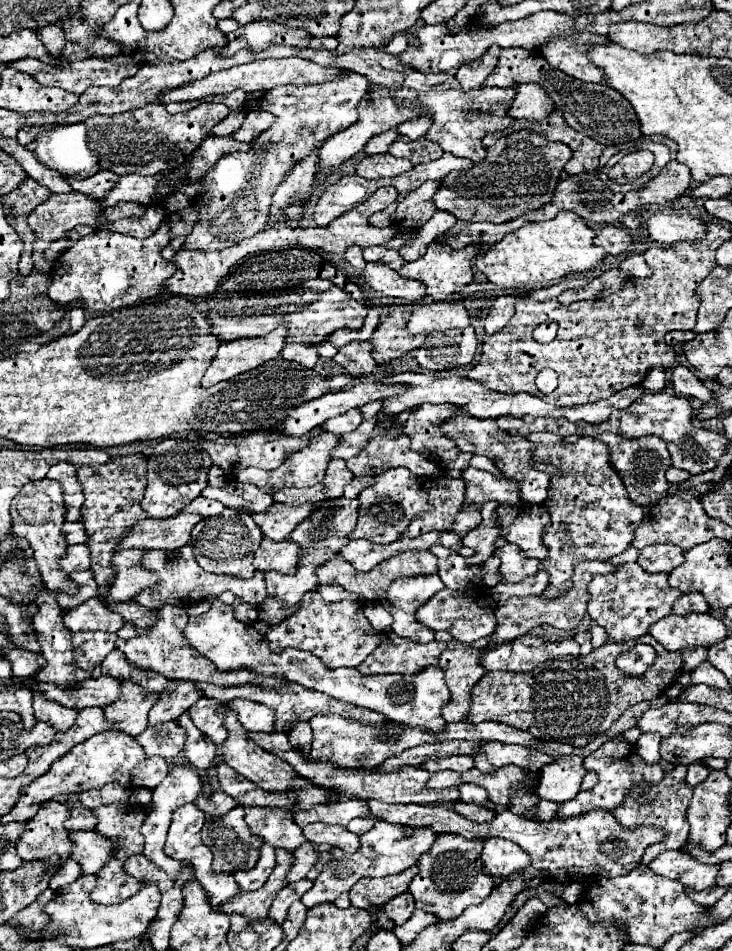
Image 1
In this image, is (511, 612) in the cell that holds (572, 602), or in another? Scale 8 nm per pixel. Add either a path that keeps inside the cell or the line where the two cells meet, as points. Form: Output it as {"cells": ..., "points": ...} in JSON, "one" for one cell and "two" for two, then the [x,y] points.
{"cells":"one","points":[[541,610]]}

